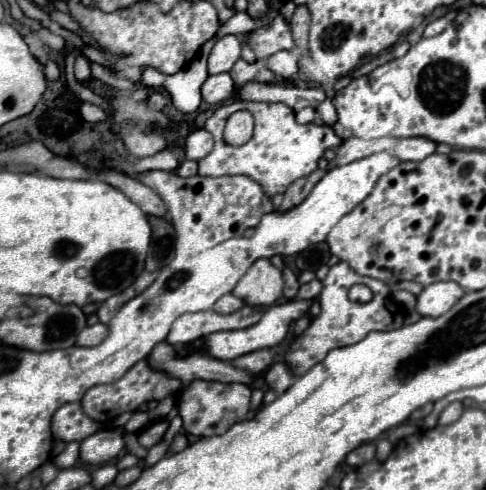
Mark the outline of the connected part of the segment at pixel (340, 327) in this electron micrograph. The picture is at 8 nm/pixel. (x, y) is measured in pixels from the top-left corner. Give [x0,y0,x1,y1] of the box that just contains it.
[286,261,404,365]

